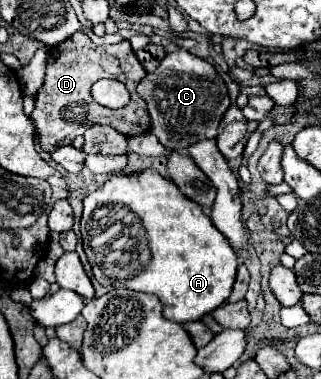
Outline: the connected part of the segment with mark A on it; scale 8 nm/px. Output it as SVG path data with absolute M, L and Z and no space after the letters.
M155 170L133 176L111 176L99 190L83 200L83 206L83 250L93 276L101 286L155 294L163 302L163 316L181 324L201 320L231 296L239 266L235 250L227 238L215 230L211 218L203 214L201 206L183 196L171 180L165 180Z

